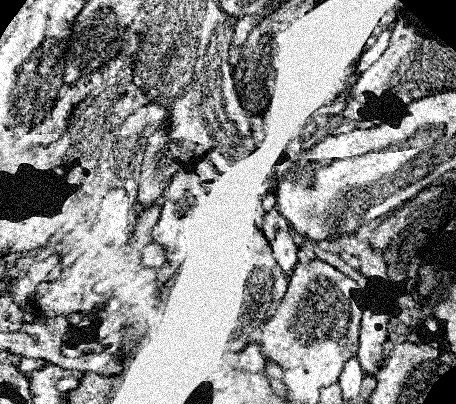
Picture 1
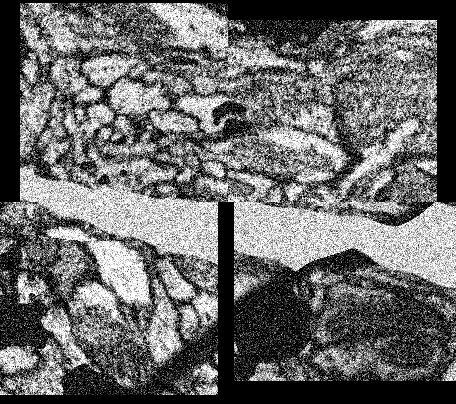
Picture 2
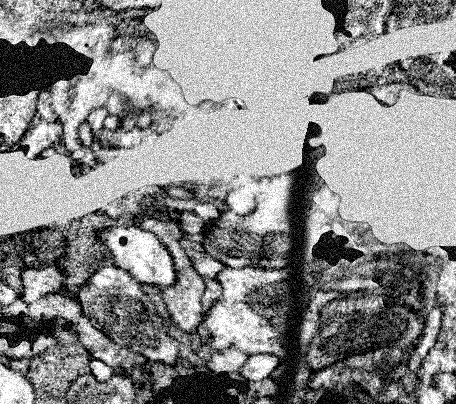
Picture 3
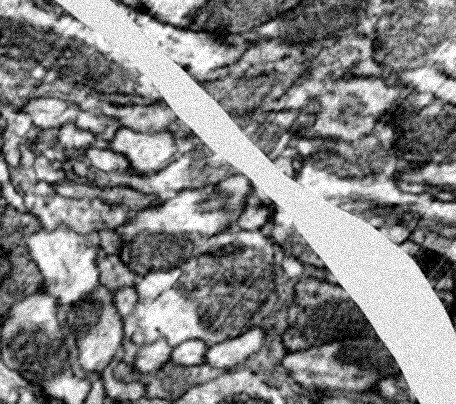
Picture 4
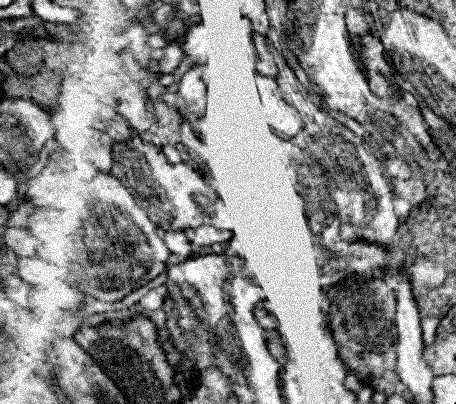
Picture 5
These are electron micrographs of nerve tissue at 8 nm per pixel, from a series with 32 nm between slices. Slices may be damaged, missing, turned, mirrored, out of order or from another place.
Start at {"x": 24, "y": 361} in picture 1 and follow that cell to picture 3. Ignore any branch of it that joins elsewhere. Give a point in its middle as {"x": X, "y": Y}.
{"x": 45, "y": 100}

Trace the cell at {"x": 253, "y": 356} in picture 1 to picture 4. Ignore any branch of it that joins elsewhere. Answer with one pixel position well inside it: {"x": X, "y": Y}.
{"x": 112, "y": 272}

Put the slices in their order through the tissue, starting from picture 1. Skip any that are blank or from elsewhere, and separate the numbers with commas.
1, 3, 2, 5, 4

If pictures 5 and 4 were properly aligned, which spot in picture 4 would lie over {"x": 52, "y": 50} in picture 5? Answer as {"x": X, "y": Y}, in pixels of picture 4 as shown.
{"x": 4, "y": 231}

